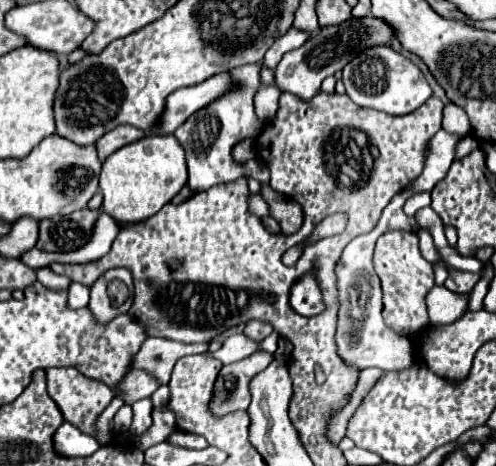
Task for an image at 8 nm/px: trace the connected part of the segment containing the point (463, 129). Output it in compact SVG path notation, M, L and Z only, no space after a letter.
M446 104L444 106L444 114L442 114L442 128L450 134L466 134L470 130L470 120L466 116L466 112L456 106L456 104Z

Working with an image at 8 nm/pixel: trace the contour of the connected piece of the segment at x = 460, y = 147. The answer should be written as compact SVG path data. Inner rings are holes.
M467 136L466 138L460 140L456 146L456 156L455 160L461 159L468 155L473 149L479 147L479 143L474 141L474 138Z

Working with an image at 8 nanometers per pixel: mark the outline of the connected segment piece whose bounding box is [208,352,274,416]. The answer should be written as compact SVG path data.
M258 352L234 364L222 366L214 382L210 412L216 416L226 416L228 412L246 410L250 406L250 380L262 372L274 360L273 354Z

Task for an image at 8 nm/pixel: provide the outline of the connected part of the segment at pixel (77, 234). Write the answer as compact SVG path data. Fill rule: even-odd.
M82 208L70 216L52 216L42 220L36 248L46 252L68 252L80 248L90 240L90 232L98 216L100 210Z

